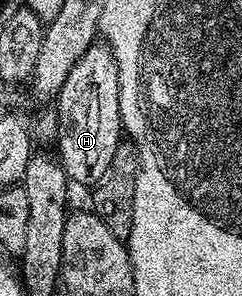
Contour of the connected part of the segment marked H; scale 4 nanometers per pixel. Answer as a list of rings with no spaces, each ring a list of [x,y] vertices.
[[[97,41],[90,49],[86,49],[86,53],[82,53],[78,65],[74,65],[74,69],[70,69],[70,77],[66,77],[56,99],[58,131],[54,147],[60,150],[58,152],[60,164],[73,184],[95,185],[102,177],[102,173],[106,173],[110,160],[114,157],[114,149],[118,149],[118,145],[122,142],[122,124],[120,122],[120,106],[118,105],[119,92],[118,65],[112,58],[112,48],[103,41]]]

